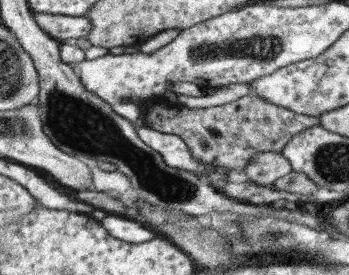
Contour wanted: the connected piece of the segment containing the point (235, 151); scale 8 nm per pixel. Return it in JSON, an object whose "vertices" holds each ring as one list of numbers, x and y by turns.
{"vertices":[[257,95,208,108,187,108,181,104,167,104,164,97,140,100,137,106,145,115,146,126,159,132,176,134,185,142,193,160,213,168,245,170,249,160,259,152,280,153,291,137,306,128,319,124,318,117,295,114,286,108,268,103]]}

